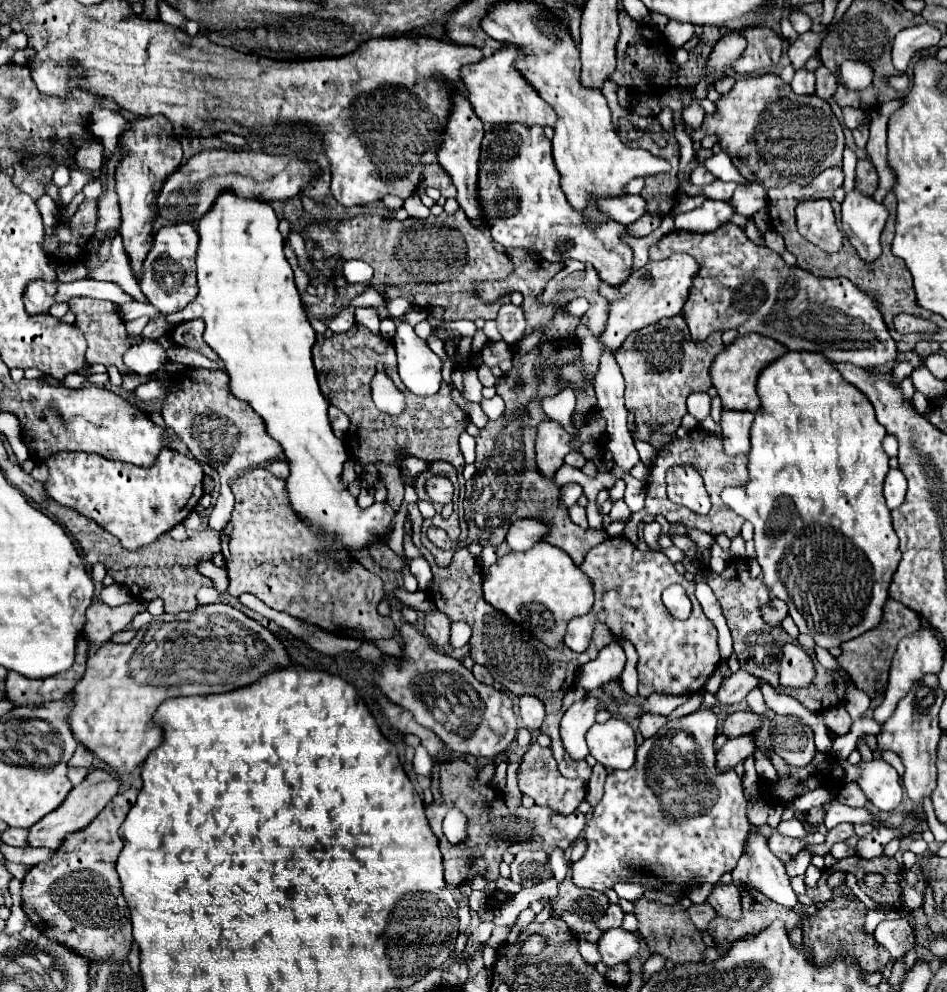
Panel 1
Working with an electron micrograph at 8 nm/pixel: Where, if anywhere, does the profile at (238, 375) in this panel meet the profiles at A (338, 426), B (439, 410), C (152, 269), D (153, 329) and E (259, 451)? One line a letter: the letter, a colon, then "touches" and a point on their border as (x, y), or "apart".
A: touches (330, 425)
B: touches (317, 376)
C: touches (196, 276)
D: touches (167, 321)
E: touches (256, 413)

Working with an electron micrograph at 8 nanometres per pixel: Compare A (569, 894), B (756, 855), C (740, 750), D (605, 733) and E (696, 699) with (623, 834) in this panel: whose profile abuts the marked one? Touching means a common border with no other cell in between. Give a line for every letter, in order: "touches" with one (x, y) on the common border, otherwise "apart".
A: touches (584, 888)
B: touches (743, 850)
C: touches (719, 769)
D: touches (631, 765)
E: touches (684, 715)

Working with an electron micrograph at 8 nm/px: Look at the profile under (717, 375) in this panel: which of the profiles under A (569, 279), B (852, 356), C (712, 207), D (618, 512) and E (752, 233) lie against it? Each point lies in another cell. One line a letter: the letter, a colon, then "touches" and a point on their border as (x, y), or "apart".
A: apart
B: touches (766, 337)
C: apart
D: apart
E: apart

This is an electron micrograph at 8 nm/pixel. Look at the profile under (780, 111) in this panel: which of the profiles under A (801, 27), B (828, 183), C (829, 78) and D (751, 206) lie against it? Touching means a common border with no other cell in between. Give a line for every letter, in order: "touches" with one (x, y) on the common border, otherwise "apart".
A: apart
B: touches (822, 171)
C: touches (822, 97)
D: touches (759, 182)

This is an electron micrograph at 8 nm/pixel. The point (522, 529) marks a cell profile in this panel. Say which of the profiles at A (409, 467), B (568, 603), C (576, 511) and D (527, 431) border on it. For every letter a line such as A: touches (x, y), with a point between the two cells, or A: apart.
A: apart
B: touches (527, 549)
C: apart
D: touches (528, 518)

